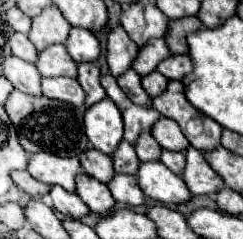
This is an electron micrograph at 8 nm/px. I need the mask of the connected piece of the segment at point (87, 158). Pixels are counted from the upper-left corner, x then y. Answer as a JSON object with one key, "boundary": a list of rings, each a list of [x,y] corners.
{"boundary":[[[87,149],[87,151],[79,157],[79,161],[83,163],[85,173],[87,173],[87,175],[93,175],[93,177],[95,177],[97,181],[101,181],[101,183],[107,183],[107,179],[111,179],[111,177],[115,175],[111,157],[103,155],[103,153],[97,151],[97,149]]]}

